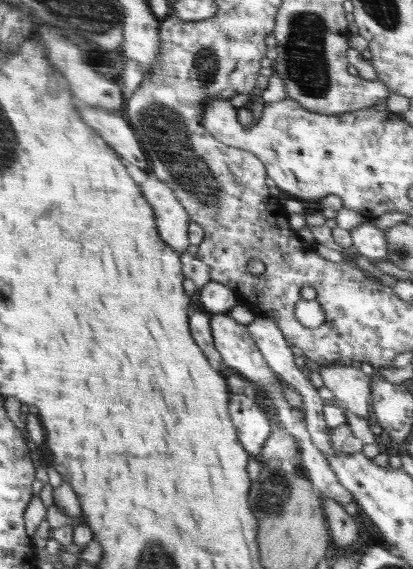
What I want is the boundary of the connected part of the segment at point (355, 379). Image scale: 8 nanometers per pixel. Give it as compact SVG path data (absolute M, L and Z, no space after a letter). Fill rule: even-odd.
M348 361L323 366L318 372L341 407L363 418L371 413L372 375L356 369Z

